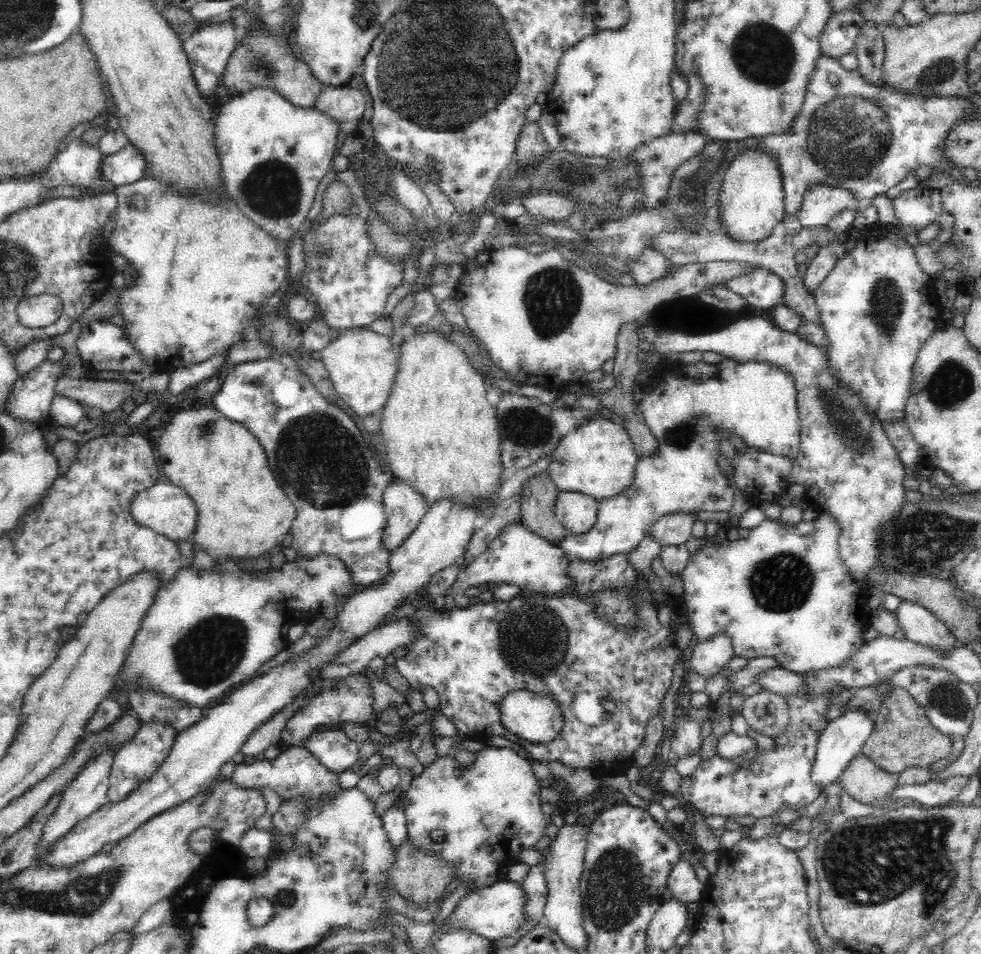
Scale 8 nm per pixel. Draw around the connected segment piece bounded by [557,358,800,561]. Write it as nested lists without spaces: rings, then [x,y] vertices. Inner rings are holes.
[[[726,358],[724,362],[720,364],[706,363],[704,361],[698,361],[695,363],[683,363],[679,364],[677,361],[671,361],[669,365],[661,365],[661,369],[652,370],[652,377],[645,382],[645,386],[648,387],[648,392],[644,395],[644,398],[637,403],[640,412],[645,418],[645,423],[648,425],[648,430],[654,437],[656,437],[656,453],[653,453],[650,457],[644,458],[642,462],[636,462],[636,472],[632,478],[632,484],[628,488],[624,488],[620,494],[616,496],[608,497],[607,499],[599,500],[599,507],[597,517],[594,526],[587,533],[579,535],[567,534],[557,543],[558,549],[564,551],[564,558],[568,561],[574,559],[580,560],[602,560],[610,558],[615,554],[628,555],[633,551],[640,541],[648,535],[648,528],[652,528],[652,524],[662,516],[684,513],[692,514],[694,518],[696,512],[699,510],[708,510],[708,512],[728,512],[733,505],[735,496],[735,490],[732,485],[728,485],[728,479],[724,477],[724,473],[720,473],[720,465],[718,460],[720,458],[720,440],[722,438],[728,438],[728,432],[742,438],[744,444],[748,446],[754,446],[754,448],[760,449],[760,451],[773,453],[776,456],[780,456],[784,460],[792,460],[798,456],[798,448],[800,448],[800,437],[799,437],[799,414],[797,409],[797,390],[795,389],[795,381],[791,377],[791,373],[787,372],[784,368],[779,368],[778,364],[767,364],[767,361],[758,360],[730,360]]]

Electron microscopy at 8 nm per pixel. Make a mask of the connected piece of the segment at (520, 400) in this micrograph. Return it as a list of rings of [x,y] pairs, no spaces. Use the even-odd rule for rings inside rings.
[[[501,392],[499,402],[495,406],[499,433],[501,434],[500,458],[503,469],[530,468],[546,454],[557,448],[561,437],[552,419],[550,404],[544,404],[536,397],[526,397],[515,393]]]

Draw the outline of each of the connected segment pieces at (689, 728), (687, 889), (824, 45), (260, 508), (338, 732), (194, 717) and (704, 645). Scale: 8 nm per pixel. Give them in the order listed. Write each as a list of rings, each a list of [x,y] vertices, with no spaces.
[[[688,713],[676,720],[674,735],[671,738],[671,748],[678,758],[686,758],[690,754],[698,754],[702,746],[700,739],[701,726],[693,722]]]
[[[680,859],[667,876],[665,888],[671,894],[671,898],[680,902],[699,902],[708,884],[701,883],[694,873],[692,865],[684,859]]]
[[[852,4],[846,12],[830,15],[821,34],[821,54],[839,60],[844,54],[852,52],[860,32],[860,22],[863,18],[858,4]]]
[[[200,408],[199,410],[184,410],[178,412],[172,422],[166,426],[160,442],[158,442],[158,456],[164,470],[166,483],[172,483],[186,490],[196,507],[196,530],[192,532],[192,541],[198,543],[212,558],[218,556],[250,556],[258,558],[272,550],[272,546],[280,544],[282,538],[290,530],[296,516],[295,506],[282,488],[278,486],[264,448],[260,442],[244,428],[228,420],[220,411],[214,408]]]
[[[331,724],[318,726],[299,745],[309,750],[330,772],[340,774],[354,767],[358,760],[356,741],[346,737],[342,729],[334,729]]]
[[[130,692],[128,693],[130,708],[142,724],[156,723],[174,727],[176,736],[180,731],[194,726],[202,720],[202,712],[196,707],[187,706],[186,703],[177,702],[164,694],[156,692]]]
[[[724,633],[716,634],[708,640],[696,641],[691,647],[690,666],[694,669],[693,672],[704,679],[720,674],[735,657],[732,639]]]

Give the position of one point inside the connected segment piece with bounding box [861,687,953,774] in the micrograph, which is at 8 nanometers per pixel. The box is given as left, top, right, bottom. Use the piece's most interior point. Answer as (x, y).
(903, 737)

